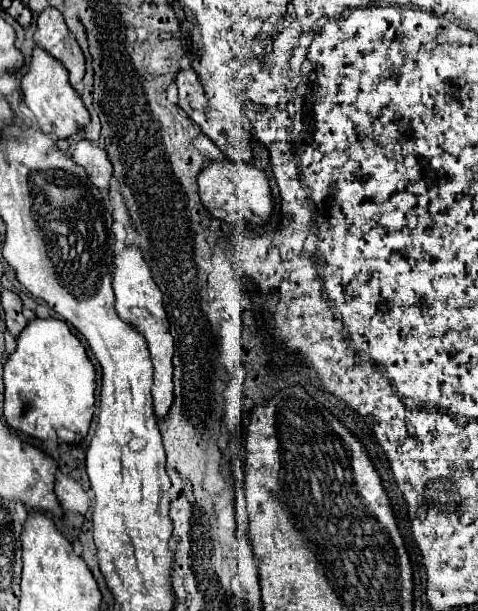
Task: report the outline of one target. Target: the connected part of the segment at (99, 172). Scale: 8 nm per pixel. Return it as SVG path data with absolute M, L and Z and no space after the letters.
M78 141L76 147L74 147L74 151L72 151L72 159L80 167L84 167L84 171L90 177L90 181L100 191L108 191L110 189L112 163L108 161L106 151L102 151L98 145L94 145L90 141Z

